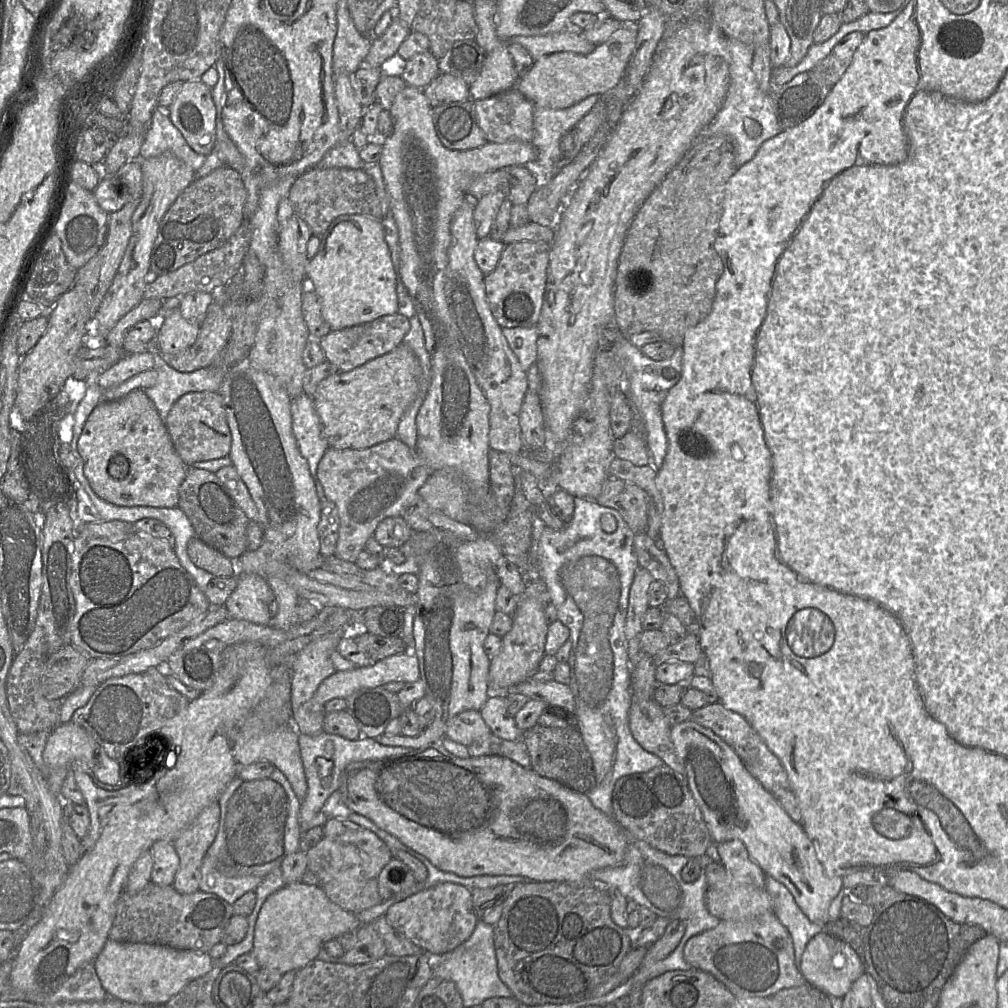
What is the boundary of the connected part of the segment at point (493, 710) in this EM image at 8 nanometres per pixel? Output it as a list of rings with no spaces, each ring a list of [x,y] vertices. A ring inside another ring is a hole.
[[[492,692],[480,710],[482,718],[499,738],[515,741],[522,738],[522,733],[508,711],[505,693]]]

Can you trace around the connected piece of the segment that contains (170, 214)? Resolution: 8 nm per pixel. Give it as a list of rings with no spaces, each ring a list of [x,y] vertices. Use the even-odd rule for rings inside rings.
[[[223,166],[196,178],[178,196],[160,222],[150,257],[153,273],[147,274],[147,284],[157,276],[172,273],[226,242],[244,221],[245,202],[246,189],[242,175],[231,167]]]

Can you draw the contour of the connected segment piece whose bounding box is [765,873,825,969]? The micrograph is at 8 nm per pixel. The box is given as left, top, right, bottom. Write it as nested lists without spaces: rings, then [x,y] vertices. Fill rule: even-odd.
[[[766,873],[765,879],[765,889],[771,896],[773,912],[793,939],[795,965],[799,969],[801,958],[808,942],[816,934],[824,930],[825,924],[810,921],[784,884]]]

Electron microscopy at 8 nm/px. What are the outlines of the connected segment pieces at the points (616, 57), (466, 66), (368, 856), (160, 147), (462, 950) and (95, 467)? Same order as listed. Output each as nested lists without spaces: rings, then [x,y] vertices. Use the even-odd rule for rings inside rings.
[[[624,22],[606,42],[587,54],[555,52],[542,56],[533,61],[526,74],[518,77],[515,87],[533,104],[553,109],[569,107],[592,94],[601,96],[622,80],[634,55],[637,36],[636,24]]]
[[[476,39],[459,40],[438,59],[439,69],[462,79],[469,87],[479,76],[485,58],[486,52]]]
[[[328,818],[324,825],[323,838],[307,852],[308,869],[316,876],[318,886],[327,897],[345,910],[355,914],[379,904],[383,899],[378,890],[378,878],[393,854],[386,843],[371,830],[351,821],[349,818]]]
[[[157,108],[140,150],[140,157],[147,159],[162,154],[171,154],[186,163],[194,171],[202,167],[206,156],[196,153],[174,126],[168,108]]]
[[[479,919],[467,940],[447,953],[434,956],[431,967],[433,975],[452,981],[456,985],[464,1007],[480,1007],[486,999],[492,997],[514,997],[512,991],[502,982],[498,974],[493,926]]]
[[[142,389],[133,390],[115,401],[102,399],[83,426],[78,439],[78,451],[83,460],[85,477],[94,493],[101,499],[119,506],[178,506],[179,488],[189,465],[176,452],[164,420]]]

